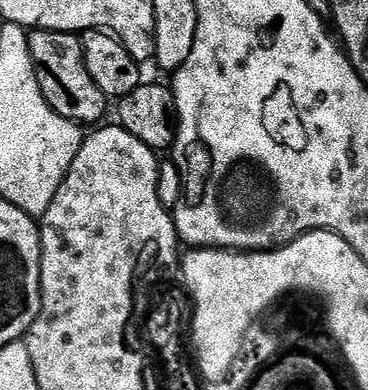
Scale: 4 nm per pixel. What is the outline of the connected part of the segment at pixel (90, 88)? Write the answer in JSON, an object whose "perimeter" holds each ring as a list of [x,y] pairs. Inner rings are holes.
{"perimeter":[[[41,28],[29,31],[28,53],[34,62],[38,86],[46,102],[55,112],[81,126],[96,126],[103,121],[100,119],[103,118],[108,104],[110,105],[110,100],[102,94],[102,90],[98,90],[98,86],[94,86],[94,78],[90,78],[90,70],[86,70],[80,36],[77,33],[55,32]]]}

